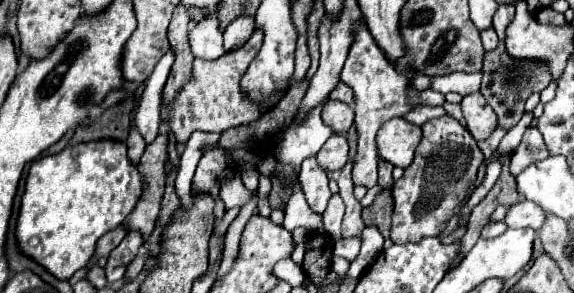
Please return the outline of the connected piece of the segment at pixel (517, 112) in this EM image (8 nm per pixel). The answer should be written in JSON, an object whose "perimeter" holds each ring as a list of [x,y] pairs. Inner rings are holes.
{"perimeter":[[[500,41],[500,45],[484,55],[484,83],[480,93],[486,97],[488,105],[494,109],[494,113],[498,115],[498,125],[504,129],[512,129],[520,117],[524,115],[524,103],[532,93],[542,93],[548,83],[552,81],[548,69],[538,63],[538,61],[516,61],[510,59],[510,55],[504,49],[504,41]]]}

